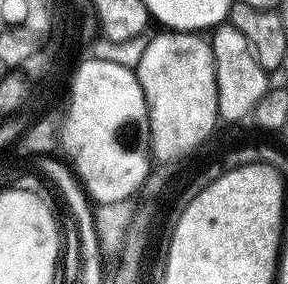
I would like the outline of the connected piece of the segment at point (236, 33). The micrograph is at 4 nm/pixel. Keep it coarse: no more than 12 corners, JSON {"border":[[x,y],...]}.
{"border":[[212,28],[217,114],[248,120],[271,90],[249,38]]}

